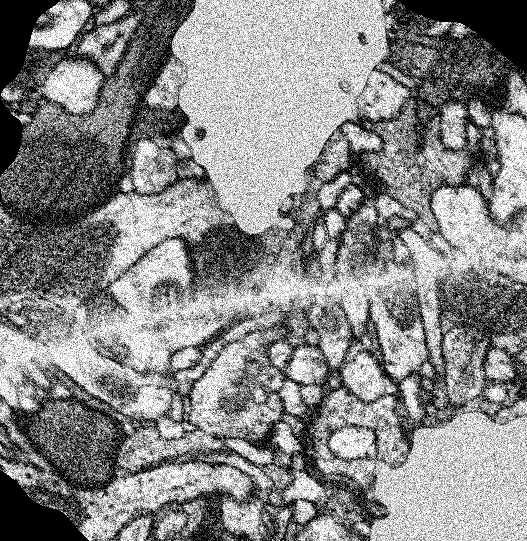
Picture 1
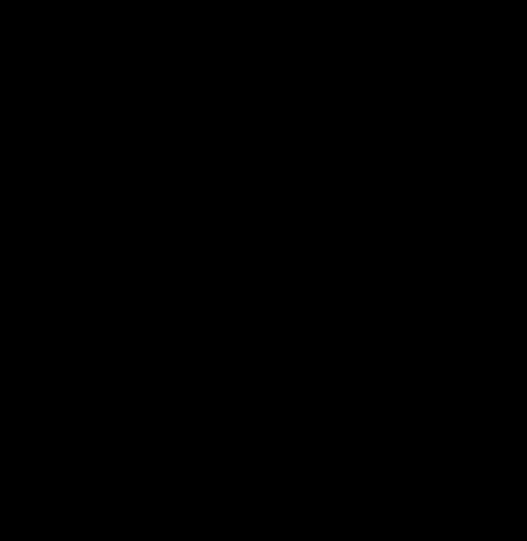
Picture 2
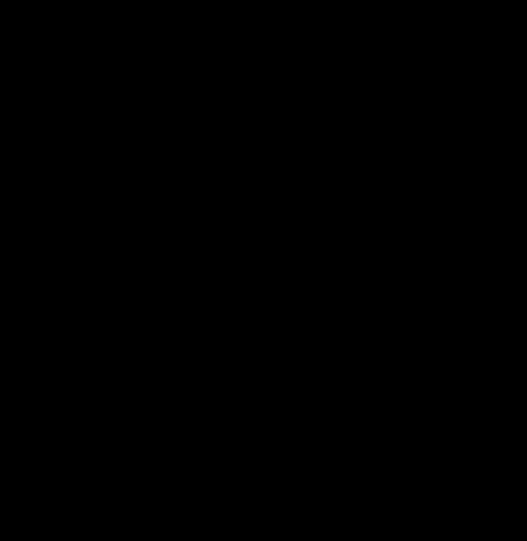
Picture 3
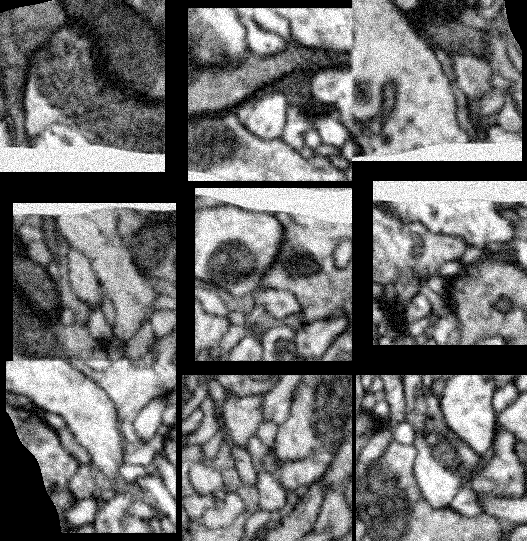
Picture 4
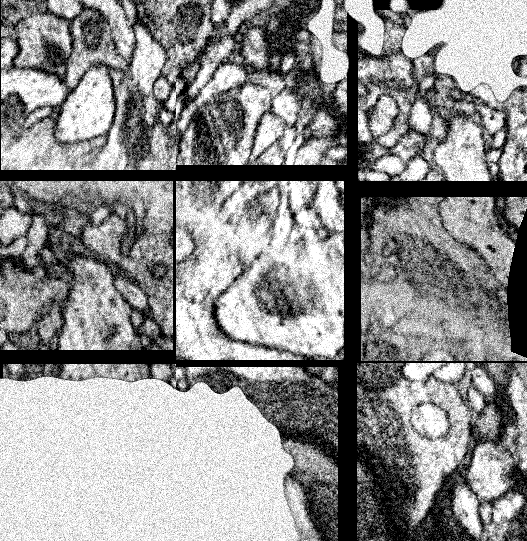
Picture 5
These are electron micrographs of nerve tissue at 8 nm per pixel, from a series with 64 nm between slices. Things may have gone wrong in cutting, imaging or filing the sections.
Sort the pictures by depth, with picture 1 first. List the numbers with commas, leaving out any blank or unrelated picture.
1, 4, 5

